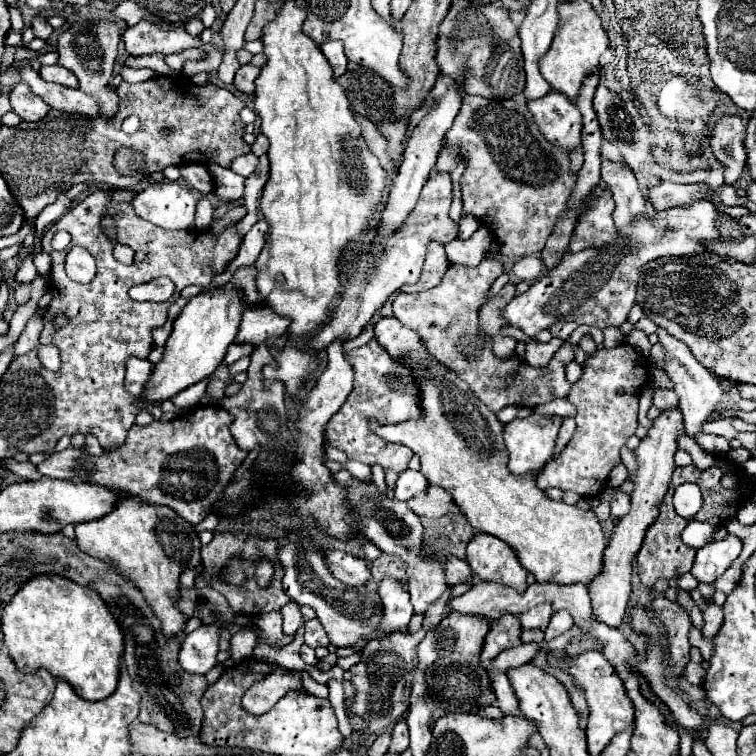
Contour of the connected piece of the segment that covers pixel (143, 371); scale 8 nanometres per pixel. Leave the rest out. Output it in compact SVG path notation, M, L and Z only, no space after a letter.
M130 358L126 362L126 390L132 394L132 396L142 396L144 390L146 390L146 384L152 376L152 370L154 366L148 362L148 360L140 360L140 358Z

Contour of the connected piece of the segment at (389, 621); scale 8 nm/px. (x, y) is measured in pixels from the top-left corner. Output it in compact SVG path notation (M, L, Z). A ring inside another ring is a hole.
M386 578L380 584L380 600L382 600L382 622L378 626L378 630L382 632L398 632L404 630L412 618L412 604L410 604L410 596L404 590L404 586L400 582L396 582L394 578Z

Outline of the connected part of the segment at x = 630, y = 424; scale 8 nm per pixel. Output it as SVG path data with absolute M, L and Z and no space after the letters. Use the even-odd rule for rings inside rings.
M622 344L612 350L598 350L588 356L582 366L582 376L568 394L568 400L576 406L576 430L564 450L550 460L538 474L538 488L550 486L560 490L572 490L582 498L594 498L602 492L606 478L614 466L622 462L620 448L628 436L638 428L638 394L650 382L650 362L638 356L630 346Z

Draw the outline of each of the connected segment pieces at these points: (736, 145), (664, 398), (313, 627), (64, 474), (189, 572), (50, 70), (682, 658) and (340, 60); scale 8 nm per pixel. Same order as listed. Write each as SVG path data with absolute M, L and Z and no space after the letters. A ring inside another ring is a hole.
M728 116L718 120L712 130L712 150L714 156L726 166L726 184L734 184L740 180L742 170L746 166L746 150L744 150L744 132L746 126L740 118Z
M656 388L656 390L654 390L654 406L658 406L660 410L678 408L678 396L674 394L674 390Z
M312 618L312 620L304 622L304 638L306 638L306 644L312 646L312 648L330 644L330 640L328 640L322 624L318 622L318 618Z
M68 448L64 452L52 452L46 454L46 460L36 466L36 470L46 476L46 478L60 478L60 480L70 480L74 476L72 468L78 458L82 458L84 452L78 448Z
M200 564L198 567L195 567L193 569L187 568L183 570L181 576L180 576L180 584L182 586L186 586L187 588L193 588L195 584L195 578L197 575L199 575L202 571L203 567Z
M58 64L42 66L40 74L42 74L42 78L46 78L46 82L56 82L56 84L62 84L62 86L72 86L72 88L78 86L78 80L74 78L74 74L66 68L58 66Z
M664 596L654 600L652 610L654 610L654 616L666 626L668 642L670 642L668 654L670 654L672 674L680 676L688 662L688 652L690 652L690 642L688 642L688 634L692 628L690 614L678 602L670 602Z
M326 42L322 44L322 54L328 58L332 70L334 70L334 78L340 78L346 72L348 66L348 58L344 54L342 42Z

